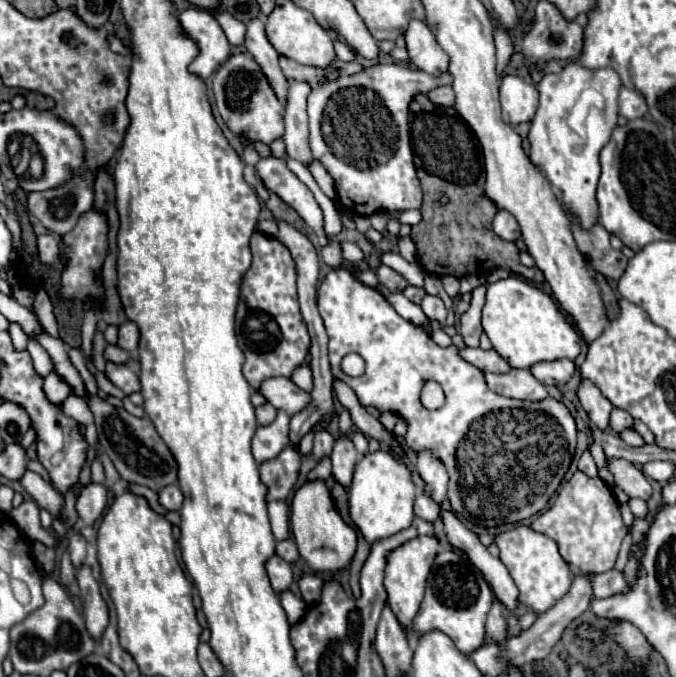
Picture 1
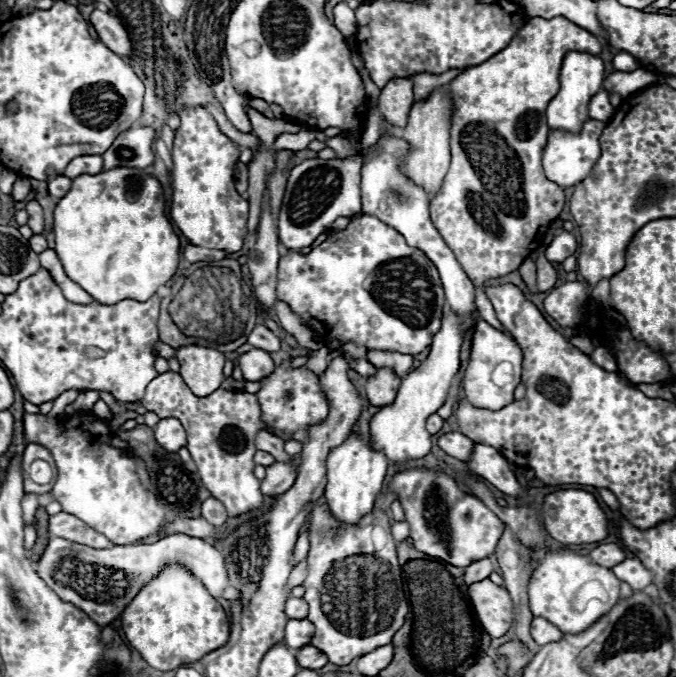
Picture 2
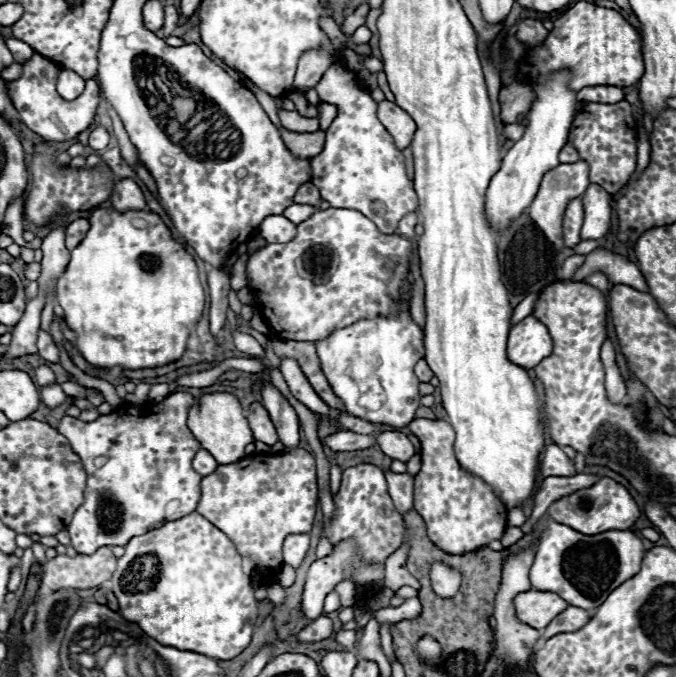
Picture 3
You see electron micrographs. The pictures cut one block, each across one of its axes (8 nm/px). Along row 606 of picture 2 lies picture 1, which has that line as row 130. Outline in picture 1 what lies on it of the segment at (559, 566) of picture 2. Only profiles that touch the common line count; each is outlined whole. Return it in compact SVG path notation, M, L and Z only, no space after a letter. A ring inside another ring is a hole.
M568 62L562 72L558 74L544 74L544 78L538 82L540 92L540 106L532 120L530 128L530 160L542 170L542 174L548 178L548 182L564 192L564 204L570 212L578 216L578 222L582 228L590 228L598 222L598 202L596 202L596 184L600 178L600 162L598 154L602 146L610 140L612 130L616 128L618 118L618 92L622 88L620 76L612 68L600 68L600 70L588 70L580 62Z

